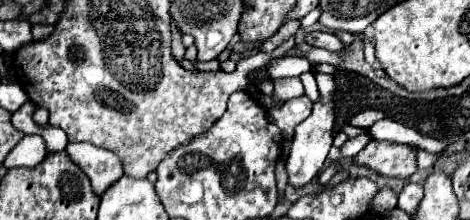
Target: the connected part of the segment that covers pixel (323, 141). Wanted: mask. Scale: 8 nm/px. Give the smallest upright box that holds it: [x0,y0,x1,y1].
[286,73,336,187]

